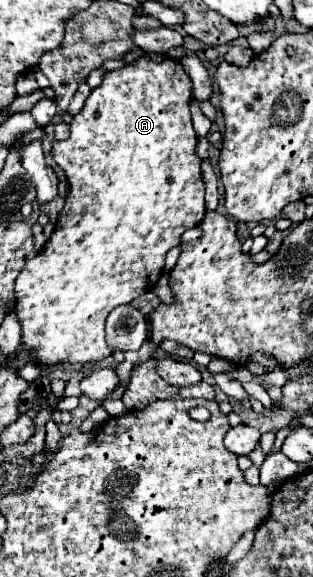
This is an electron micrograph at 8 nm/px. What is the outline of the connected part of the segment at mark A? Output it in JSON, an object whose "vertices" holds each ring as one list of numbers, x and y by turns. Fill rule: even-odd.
{"vertices":[[142,54,138,60,126,64,120,70,112,70,104,74,104,80,98,88,90,92,90,96,84,102,84,108,72,118,70,122,70,138,62,142,52,144,52,158,54,162,64,170,70,186,70,194,66,198,66,204,58,216,56,228,50,236,50,240,44,244,44,248,26,262,20,276,16,278,16,314,22,324,22,346,34,354,34,360,40,364,62,364,62,362,96,362,112,354,104,340,104,322,106,316,120,304,128,304,146,290,150,290,162,268,164,268,164,256,170,248,180,244,180,234,186,228,198,226,202,222,206,206,204,206,204,182,200,176,200,158,196,156,196,132,192,128,190,110,188,104,192,100,192,84,186,76,180,62,168,56,156,56,156,54]]}

